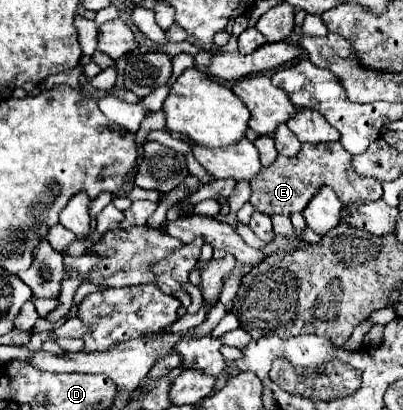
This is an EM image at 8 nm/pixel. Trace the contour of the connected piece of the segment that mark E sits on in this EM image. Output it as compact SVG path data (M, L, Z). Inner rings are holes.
M319 143L319 145L303 145L299 155L295 157L279 155L269 167L263 169L263 175L259 175L255 183L251 183L253 195L249 203L253 203L257 211L265 215L275 213L291 215L295 211L303 211L321 185L333 187L345 205L363 205L379 201L383 195L381 183L377 179L355 175L351 167L351 155L343 151L341 143Z

